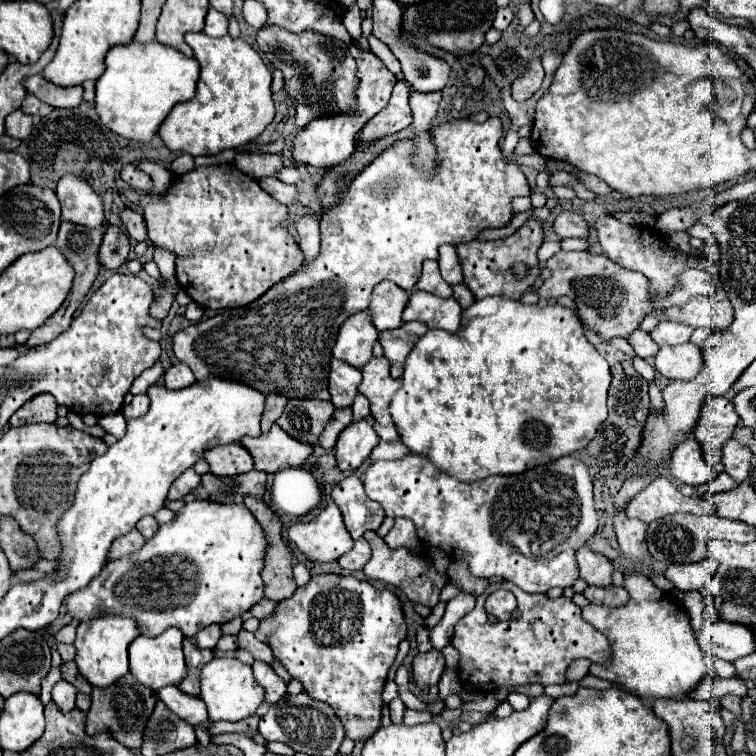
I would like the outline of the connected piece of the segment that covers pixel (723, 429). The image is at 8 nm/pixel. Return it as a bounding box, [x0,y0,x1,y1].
[693,396,739,466]

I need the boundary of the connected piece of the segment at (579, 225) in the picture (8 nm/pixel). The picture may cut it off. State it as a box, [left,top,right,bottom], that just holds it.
[555,210,589,238]

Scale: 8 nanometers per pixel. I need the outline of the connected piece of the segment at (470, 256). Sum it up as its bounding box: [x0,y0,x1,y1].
[457,218,545,300]

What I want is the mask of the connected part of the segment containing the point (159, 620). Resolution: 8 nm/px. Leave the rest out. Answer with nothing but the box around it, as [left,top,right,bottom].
[65,500,267,638]

